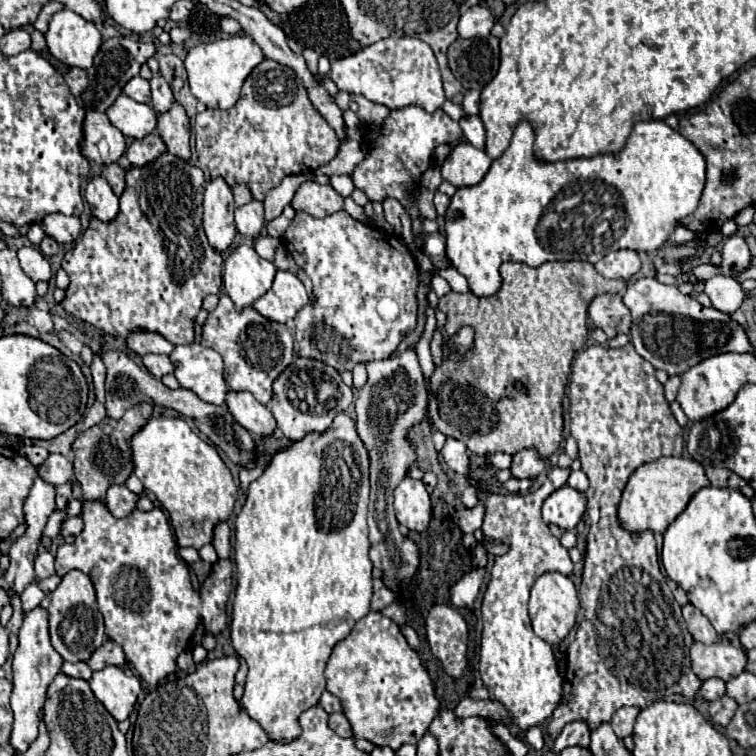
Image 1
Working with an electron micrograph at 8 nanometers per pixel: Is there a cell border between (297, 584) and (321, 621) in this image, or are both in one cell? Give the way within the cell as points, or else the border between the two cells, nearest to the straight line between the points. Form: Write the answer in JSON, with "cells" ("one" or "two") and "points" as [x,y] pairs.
{"cells":"one","points":[[306,603]]}

